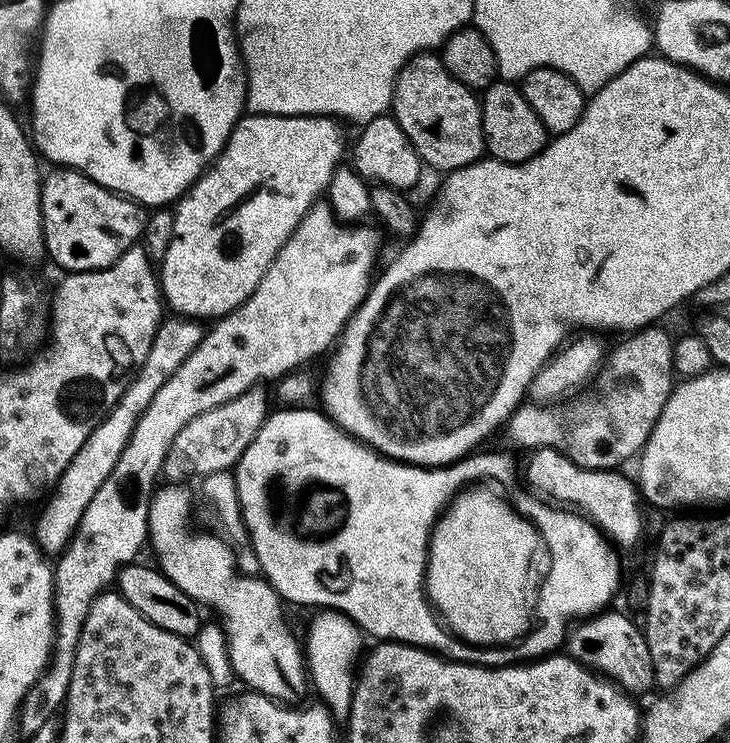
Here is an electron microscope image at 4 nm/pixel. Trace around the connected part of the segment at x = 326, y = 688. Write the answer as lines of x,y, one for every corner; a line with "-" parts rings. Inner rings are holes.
320,610
315,615
308,628
308,646
306,642
306,667
310,684
311,687
316,687
316,692
320,695
317,697
328,705
333,717
344,718
352,705
352,689
358,676
362,629
342,612

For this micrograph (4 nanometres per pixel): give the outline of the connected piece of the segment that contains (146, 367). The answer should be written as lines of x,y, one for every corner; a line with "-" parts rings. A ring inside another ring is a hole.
168,318
160,325
146,362
132,377
132,383
128,385
122,398
109,410
108,415
97,423
90,438
86,438
82,450
74,454
70,466
66,466
66,470
51,489
52,498
37,518
36,532
34,531
34,539
41,552
59,554
68,547
86,506
90,506
90,498
98,494
106,478
110,478
114,466
118,466
118,458
122,458
122,450
126,450
136,419
143,414
146,406
150,406
154,394
172,377
174,370
178,370
178,366
182,366
182,362
186,362
188,355
200,345
204,333
205,329
191,318

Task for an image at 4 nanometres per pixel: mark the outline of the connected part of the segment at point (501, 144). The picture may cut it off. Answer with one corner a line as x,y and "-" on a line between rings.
497,79
495,84
483,89
479,102
484,147
491,159
501,160
507,164
521,164
533,160
548,143
550,134
546,126
542,126
542,118
538,118
534,110
530,110
530,102
526,102
515,83

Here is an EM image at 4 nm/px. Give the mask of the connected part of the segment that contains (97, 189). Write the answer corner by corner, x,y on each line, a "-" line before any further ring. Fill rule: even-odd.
71,170
56,171
43,177
40,185
42,194
42,230
44,231
44,250
47,259
56,260
56,264
65,273
93,272
110,266
120,260
126,250
130,250
143,237
146,212
135,200
111,192
89,176

